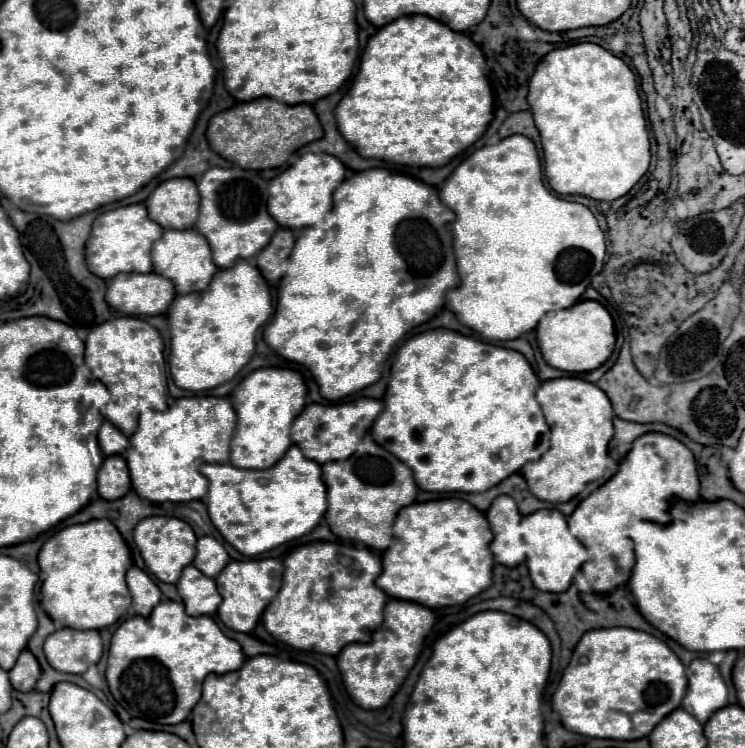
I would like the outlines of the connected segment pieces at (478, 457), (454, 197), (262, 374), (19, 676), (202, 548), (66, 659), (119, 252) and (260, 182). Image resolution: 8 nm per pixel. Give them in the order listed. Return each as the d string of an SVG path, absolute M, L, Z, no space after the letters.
M445 328L415 334L409 340L405 340L399 346L399 350L395 352L393 366L391 366L391 380L389 380L387 392L383 396L385 406L383 406L383 412L377 418L377 422L371 426L371 436L379 446L383 446L391 454L395 454L401 462L405 462L413 470L415 482L421 490L427 490L427 492L485 492L485 490L493 488L495 484L499 484L501 480L505 480L507 476L519 472L523 468L523 464L541 458L549 450L549 426L545 422L541 406L535 400L537 386L539 386L539 380L537 380L533 368L529 366L525 356L515 350L479 342L475 338L469 338L469 336L463 336L459 332L445 330Z
M521 134L509 136L505 140L501 140L495 146L483 146L479 150L475 150L469 158L465 158L457 170L445 180L445 184L439 190L441 202L445 206L449 206L455 212L455 222L449 224L451 232L453 232L453 250L455 250L455 258L457 258L457 270L461 276L461 284L453 290L447 292L447 306L455 312L457 320L465 326L469 326L471 330L475 330L479 336L487 338L487 340L515 340L525 332L531 332L537 322L549 312L549 310L561 310L561 308L571 308L575 302L581 300L581 294L585 292L585 288L591 284L593 276L597 276L603 268L603 260L605 260L605 236L597 224L597 218L591 214L591 210L579 202L571 202L571 200L563 200L557 194L553 194L551 190L545 188L543 178L539 176L539 154L535 144Z
M259 368L251 372L231 394L237 412L237 430L231 440L231 464L237 468L265 470L283 458L291 446L291 424L305 408L307 388L297 370Z
M29 650L21 652L21 658L17 660L17 666L9 670L9 680L15 690L19 692L31 692L41 676L41 668L35 660L35 656Z
M203 536L197 540L197 556L193 566L197 566L205 576L215 578L229 562L229 554L221 542L211 536Z
M61 628L47 636L45 656L59 672L83 674L91 664L97 664L103 654L103 642L98 630Z
M131 204L103 212L95 218L91 236L85 246L87 266L103 280L121 272L151 272L151 246L157 238L161 238L161 234L163 228L147 216L147 208L143 204Z
M213 166L201 174L197 188L201 206L195 230L207 238L213 252L213 262L219 268L229 268L237 260L249 260L269 244L273 232L277 230L277 222L269 218L267 182L259 176L259 172L243 170L239 166Z

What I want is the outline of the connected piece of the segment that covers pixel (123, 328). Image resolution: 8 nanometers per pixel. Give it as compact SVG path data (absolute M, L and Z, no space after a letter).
M119 316L103 322L87 334L84 362L89 370L89 380L105 386L105 396L99 404L103 422L113 422L125 436L131 436L137 428L137 418L141 410L165 410L168 408L169 392L165 376L163 340L159 332L141 318Z

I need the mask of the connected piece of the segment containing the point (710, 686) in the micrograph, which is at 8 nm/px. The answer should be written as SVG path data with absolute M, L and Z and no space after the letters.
M695 658L687 666L689 688L683 698L683 710L705 724L717 710L727 706L727 686L715 664L705 658Z

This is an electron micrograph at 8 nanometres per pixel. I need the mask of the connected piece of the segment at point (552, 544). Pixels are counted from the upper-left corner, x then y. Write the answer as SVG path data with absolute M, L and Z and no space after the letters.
M537 510L521 520L527 544L527 568L533 584L543 592L565 592L577 570L589 560L585 546L569 532L567 518L559 510Z

